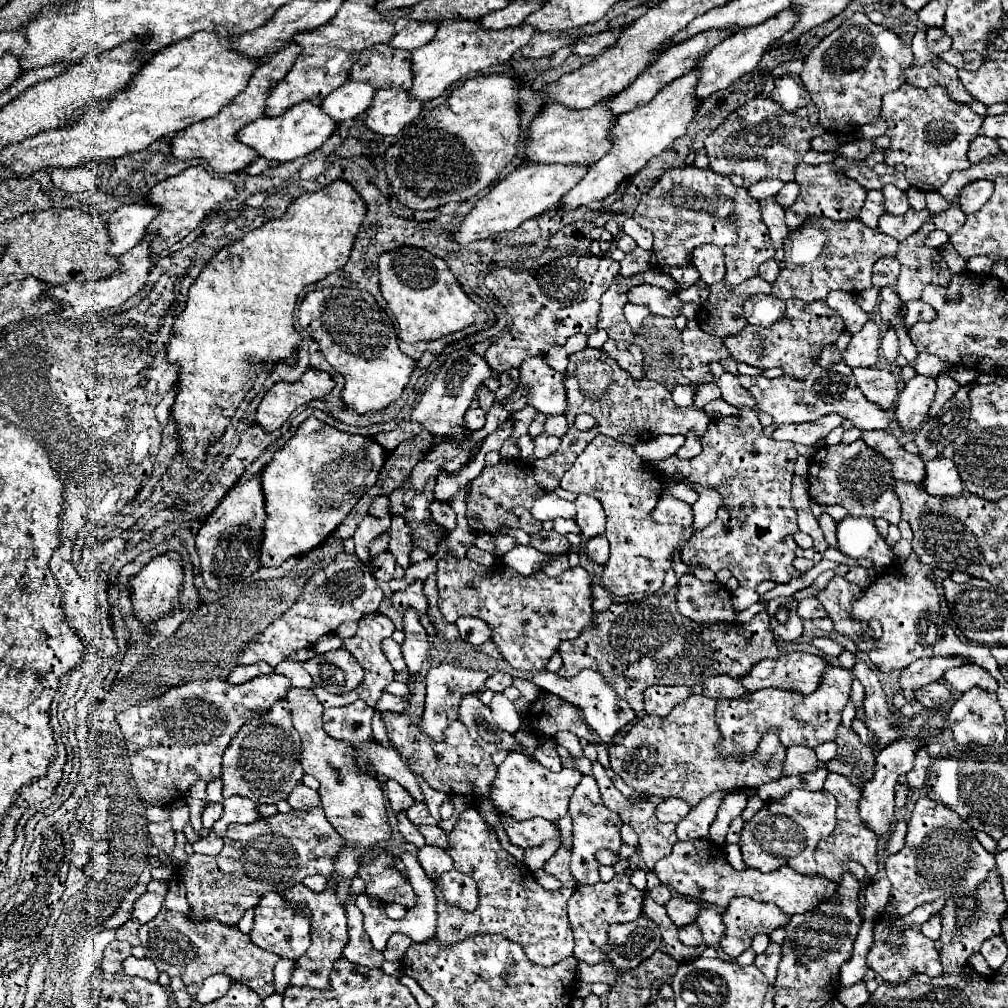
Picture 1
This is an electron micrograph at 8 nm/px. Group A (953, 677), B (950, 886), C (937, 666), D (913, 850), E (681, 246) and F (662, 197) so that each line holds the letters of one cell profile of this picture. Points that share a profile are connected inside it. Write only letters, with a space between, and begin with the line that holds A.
A
B D
C
E F

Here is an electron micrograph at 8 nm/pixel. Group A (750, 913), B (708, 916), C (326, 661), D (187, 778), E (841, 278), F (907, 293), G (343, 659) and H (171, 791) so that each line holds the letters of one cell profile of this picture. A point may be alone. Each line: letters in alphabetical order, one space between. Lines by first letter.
A
B
C G
D H
E
F

